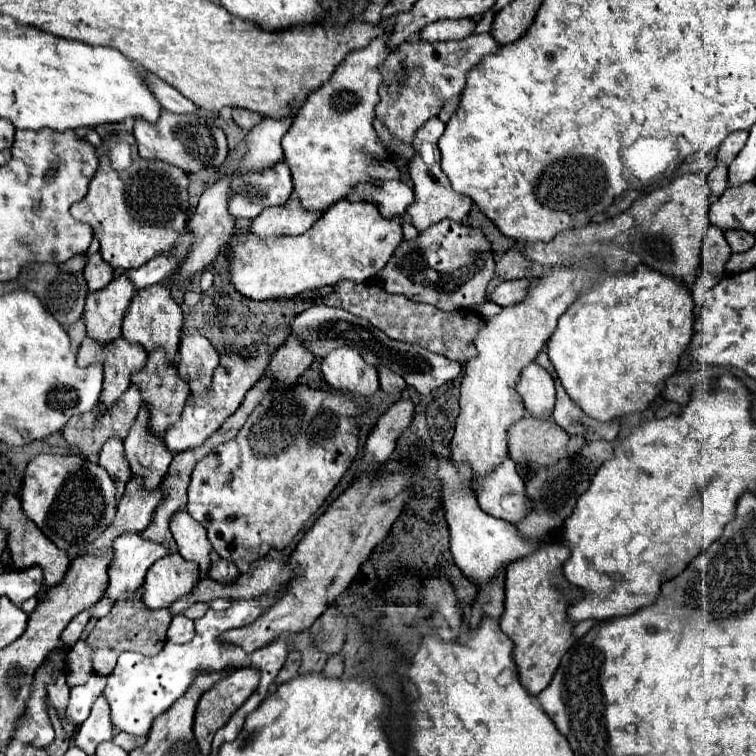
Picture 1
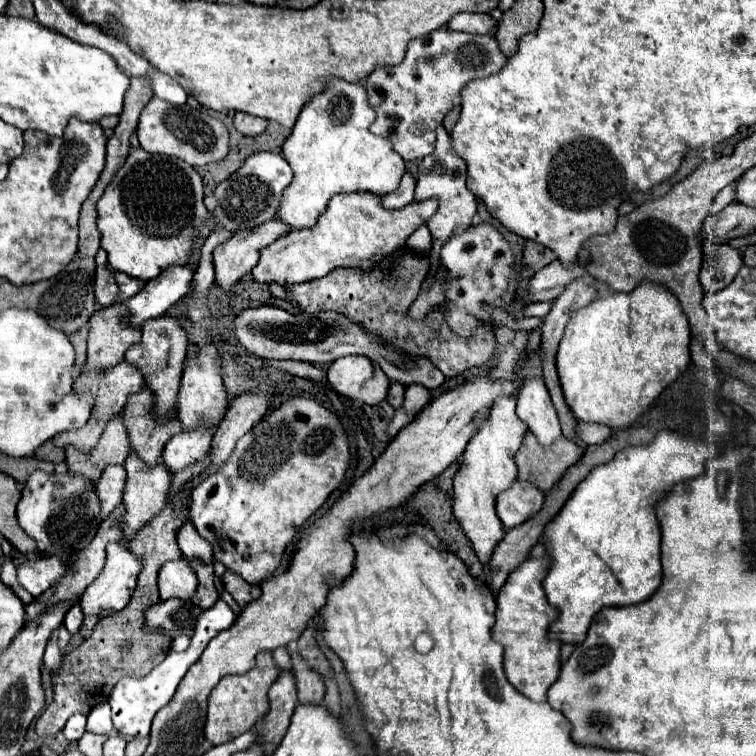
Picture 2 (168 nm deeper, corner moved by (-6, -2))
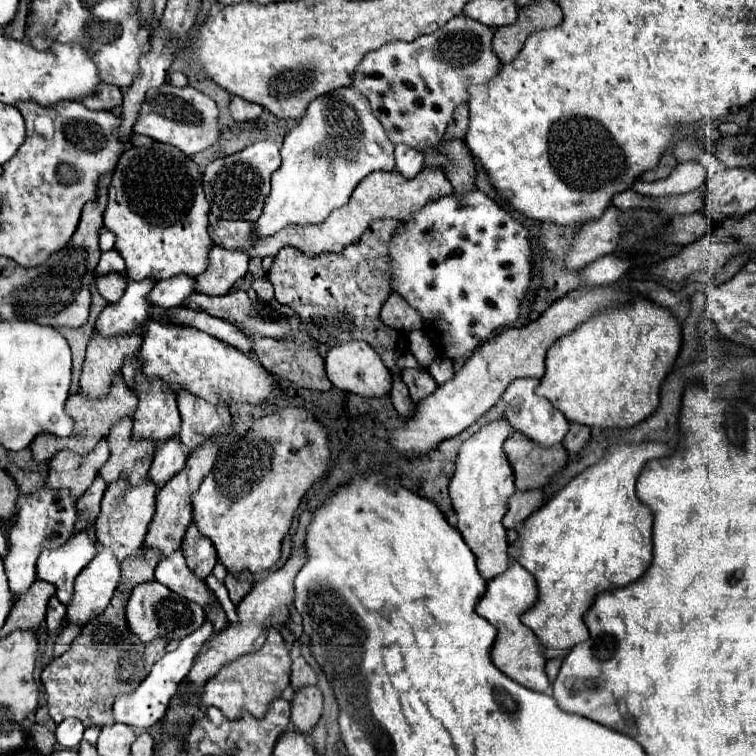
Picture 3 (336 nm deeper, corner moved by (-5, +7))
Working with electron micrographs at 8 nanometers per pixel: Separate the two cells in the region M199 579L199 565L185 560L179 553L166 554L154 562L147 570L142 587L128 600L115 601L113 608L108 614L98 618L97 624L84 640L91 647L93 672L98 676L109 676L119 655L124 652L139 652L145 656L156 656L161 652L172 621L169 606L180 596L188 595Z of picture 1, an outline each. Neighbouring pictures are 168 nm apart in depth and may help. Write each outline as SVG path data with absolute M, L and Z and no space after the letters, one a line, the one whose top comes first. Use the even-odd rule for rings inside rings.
M179 553L166 554L154 562L147 570L144 584L142 585L142 599L150 610L169 609L174 600L180 596L188 595L195 588L200 579L199 565L193 561L185 560Z
M143 588L137 589L128 600L115 601L113 608L105 616L98 618L97 624L84 640L91 647L93 672L98 676L109 676L116 662L124 652L139 652L145 656L156 656L165 647L167 632L172 617L168 609L150 610L142 599Z

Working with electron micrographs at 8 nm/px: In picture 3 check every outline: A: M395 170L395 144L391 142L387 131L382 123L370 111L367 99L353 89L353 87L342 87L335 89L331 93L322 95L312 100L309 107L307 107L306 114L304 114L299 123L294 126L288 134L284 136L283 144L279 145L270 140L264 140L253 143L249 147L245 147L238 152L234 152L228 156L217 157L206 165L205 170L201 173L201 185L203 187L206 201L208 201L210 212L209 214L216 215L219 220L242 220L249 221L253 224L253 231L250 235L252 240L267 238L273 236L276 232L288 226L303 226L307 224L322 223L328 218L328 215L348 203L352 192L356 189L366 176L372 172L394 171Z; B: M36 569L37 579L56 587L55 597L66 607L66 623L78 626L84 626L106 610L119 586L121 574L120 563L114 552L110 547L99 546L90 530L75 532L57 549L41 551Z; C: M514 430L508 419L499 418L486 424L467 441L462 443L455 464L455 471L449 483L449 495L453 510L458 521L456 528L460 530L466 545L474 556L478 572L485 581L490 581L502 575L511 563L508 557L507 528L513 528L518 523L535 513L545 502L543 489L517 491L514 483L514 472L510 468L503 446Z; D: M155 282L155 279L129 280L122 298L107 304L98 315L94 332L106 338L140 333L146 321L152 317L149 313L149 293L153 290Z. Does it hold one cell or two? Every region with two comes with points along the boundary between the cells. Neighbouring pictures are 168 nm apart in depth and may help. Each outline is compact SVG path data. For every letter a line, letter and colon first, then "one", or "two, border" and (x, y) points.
A: two, border (280, 145), (280, 164), (270, 175), (269, 192), (263, 202), (261, 213), (254, 223)
B: two, border (98, 545), (94, 556), (77, 573), (73, 580), (72, 593), (65, 605)
C: two, border (516, 489), (507, 499), (507, 507), (502, 517), (502, 523), (507, 527)
D: one

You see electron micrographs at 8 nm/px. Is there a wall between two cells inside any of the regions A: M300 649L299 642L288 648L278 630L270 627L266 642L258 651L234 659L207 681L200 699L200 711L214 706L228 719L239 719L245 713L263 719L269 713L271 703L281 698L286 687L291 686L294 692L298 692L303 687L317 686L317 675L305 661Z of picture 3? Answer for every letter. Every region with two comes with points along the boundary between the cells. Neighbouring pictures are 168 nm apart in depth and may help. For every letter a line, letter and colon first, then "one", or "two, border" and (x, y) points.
A: two, border (290, 649), (288, 651), (291, 660), (290, 685)

